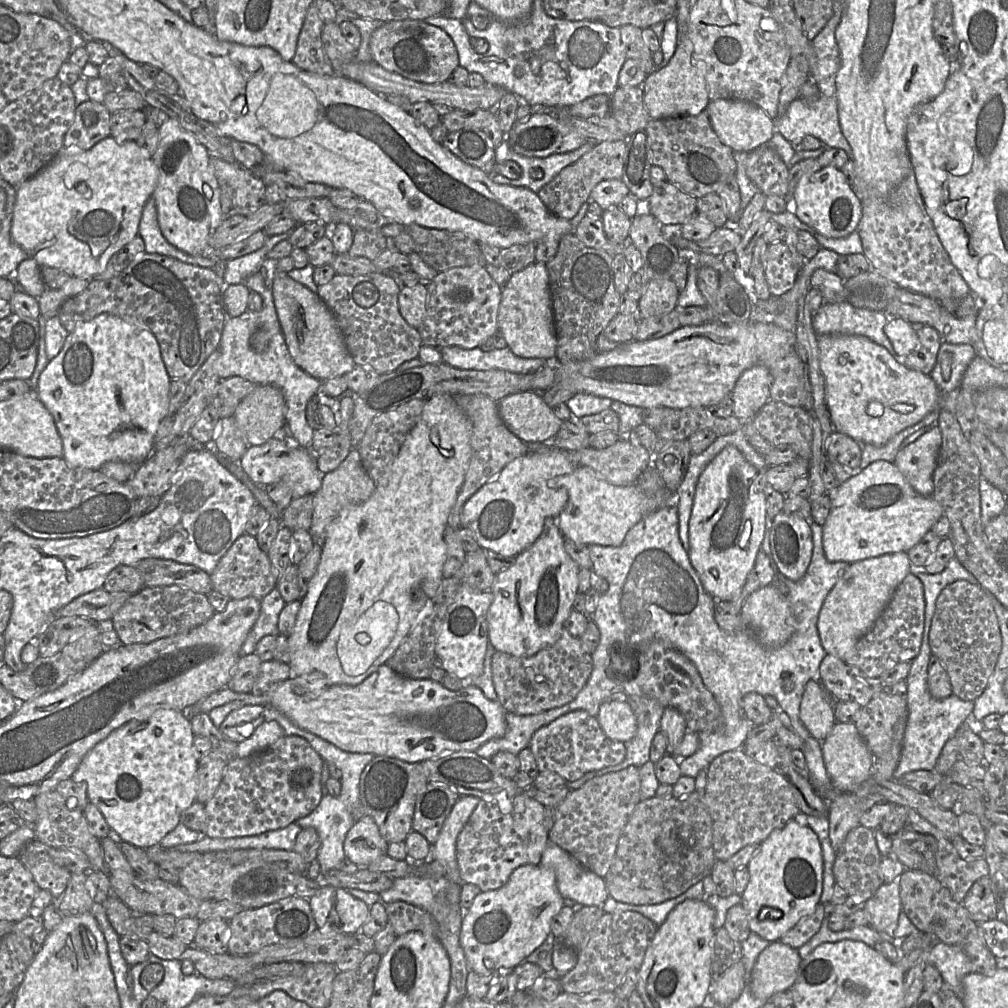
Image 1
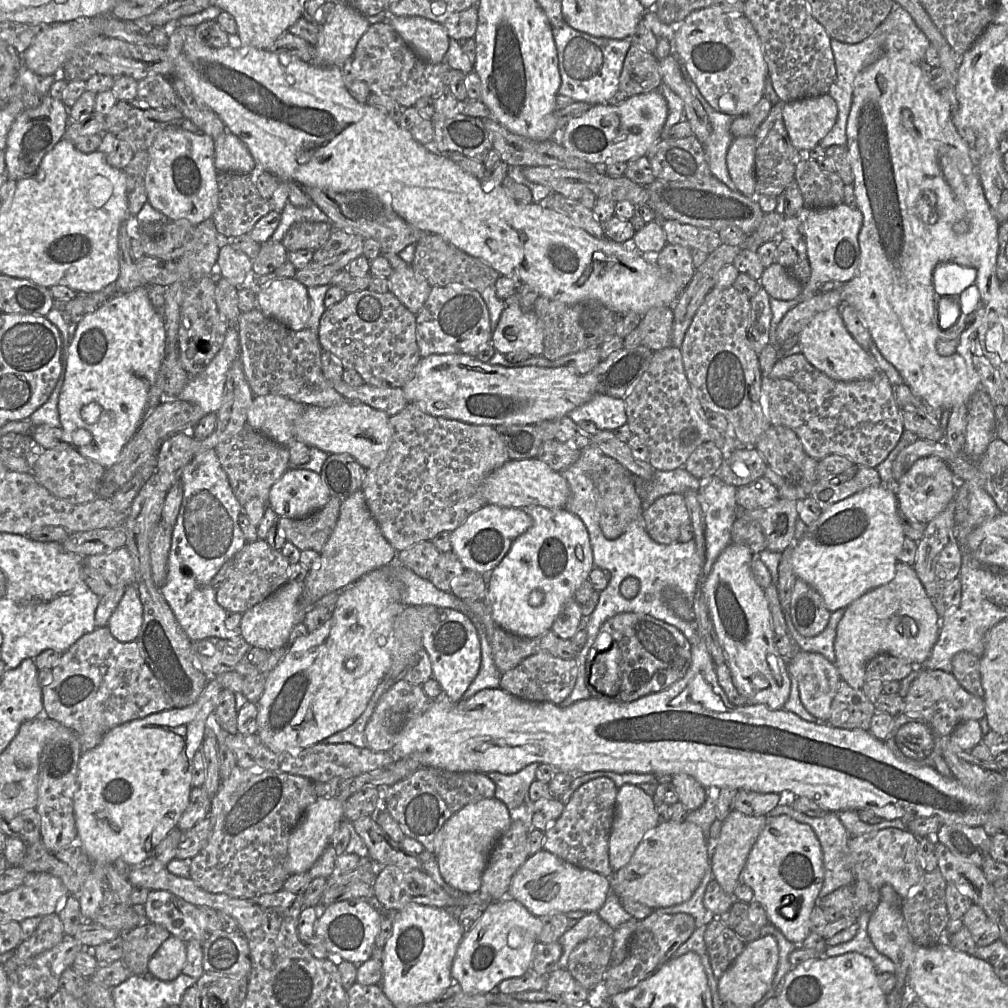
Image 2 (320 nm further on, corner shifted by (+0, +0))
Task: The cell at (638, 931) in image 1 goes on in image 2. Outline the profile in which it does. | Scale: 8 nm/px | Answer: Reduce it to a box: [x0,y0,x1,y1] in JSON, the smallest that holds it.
[602,912,696,995]

